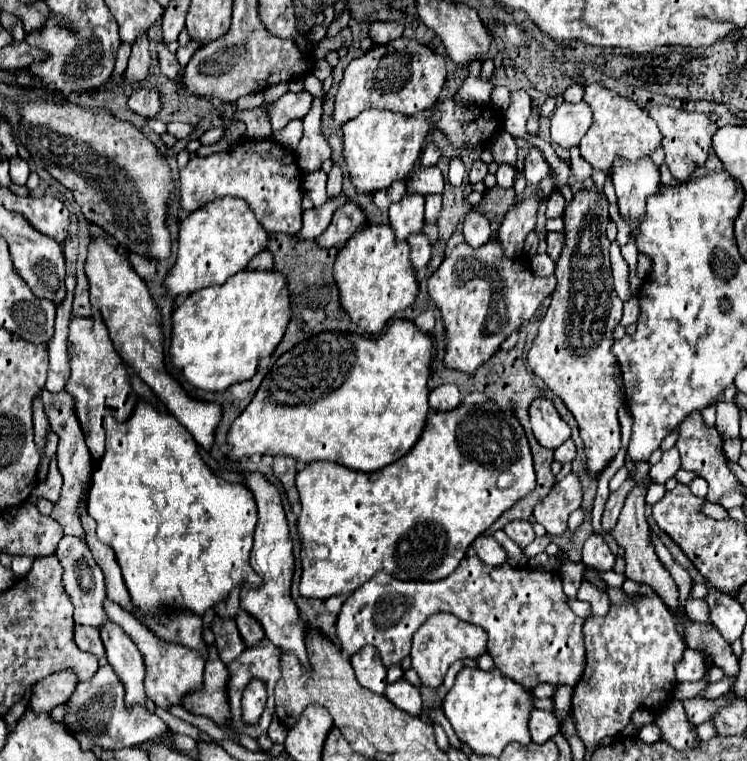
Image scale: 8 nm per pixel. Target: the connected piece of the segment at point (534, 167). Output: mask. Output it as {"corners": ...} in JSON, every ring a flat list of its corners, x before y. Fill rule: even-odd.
{"corners":[[533,147,533,149,527,153,527,157,525,157,525,177,527,177,527,183,539,185,539,181,541,181,549,171,551,171,551,167,549,167,545,155,543,155,537,147]]}

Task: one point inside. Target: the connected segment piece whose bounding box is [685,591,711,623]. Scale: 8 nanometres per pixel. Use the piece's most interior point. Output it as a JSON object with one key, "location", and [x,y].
{"location":[696,609]}

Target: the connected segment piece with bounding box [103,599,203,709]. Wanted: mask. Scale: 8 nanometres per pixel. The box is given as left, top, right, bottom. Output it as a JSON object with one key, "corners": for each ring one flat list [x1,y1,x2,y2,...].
{"corners":[[105,599,103,609,105,609,105,615,111,621,119,623,125,629,125,633,133,639,133,643,141,651,143,663,145,663,145,679,143,679,145,691,147,691,147,697,153,699,155,705,169,709,171,705,181,703,183,695,187,695,189,691,199,689,203,685,203,657,201,657,199,651,187,649,187,647,183,647,179,643,161,641,149,627,139,623,129,611,123,611,123,607,119,607,111,599]]}

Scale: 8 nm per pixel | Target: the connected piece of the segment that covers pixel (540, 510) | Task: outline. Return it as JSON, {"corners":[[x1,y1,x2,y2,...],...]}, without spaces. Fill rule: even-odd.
{"corners":[[567,475,559,481,547,499,539,501,533,509,533,517,541,523,549,535,561,535,567,531,569,515,581,507,583,501,583,485,577,475]]}

